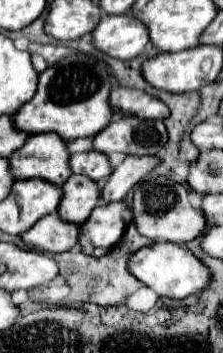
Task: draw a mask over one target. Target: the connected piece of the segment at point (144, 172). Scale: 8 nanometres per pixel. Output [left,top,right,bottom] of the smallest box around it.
[102,156,160,202]

